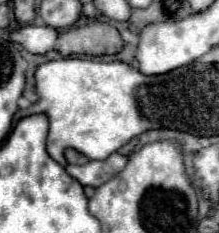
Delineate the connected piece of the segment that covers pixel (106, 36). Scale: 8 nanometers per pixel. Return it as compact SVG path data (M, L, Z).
M91 21L59 33L55 49L63 55L115 55L123 49L119 31L107 23Z

